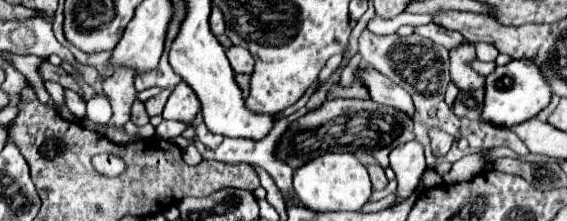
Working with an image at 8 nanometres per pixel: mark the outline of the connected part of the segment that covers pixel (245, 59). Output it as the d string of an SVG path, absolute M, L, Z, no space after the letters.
M231 46L227 48L227 58L231 62L233 72L241 72L241 74L251 74L253 72L253 56L249 54L247 48L243 46Z

